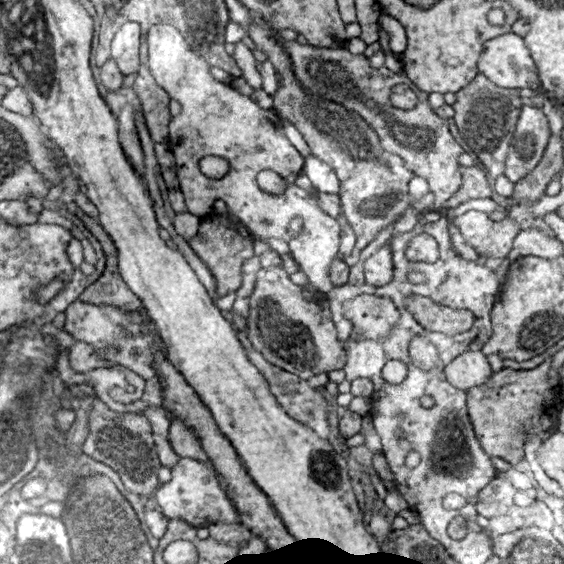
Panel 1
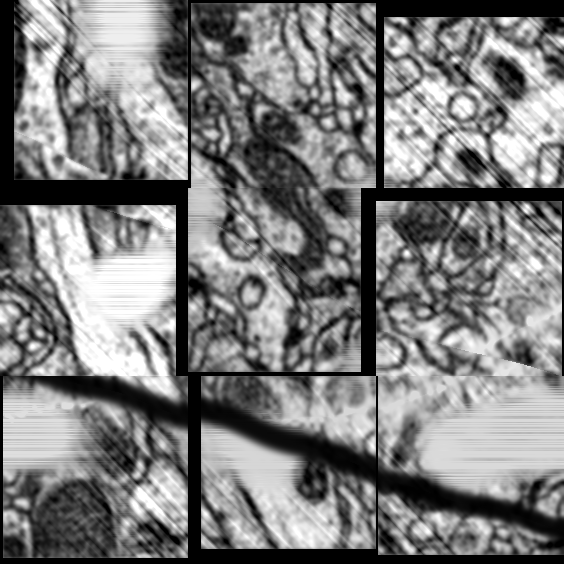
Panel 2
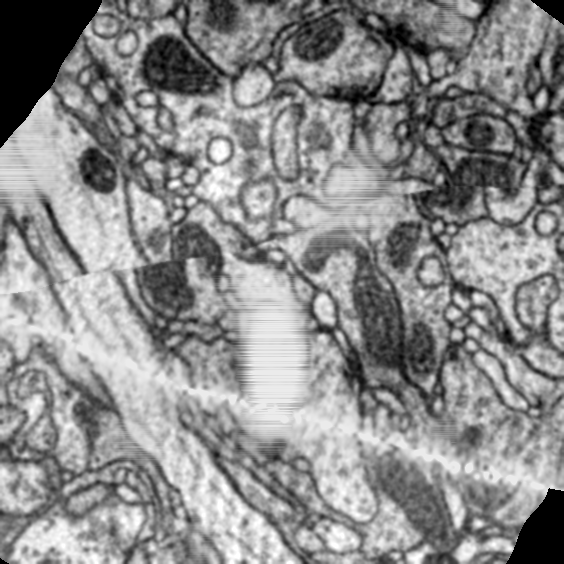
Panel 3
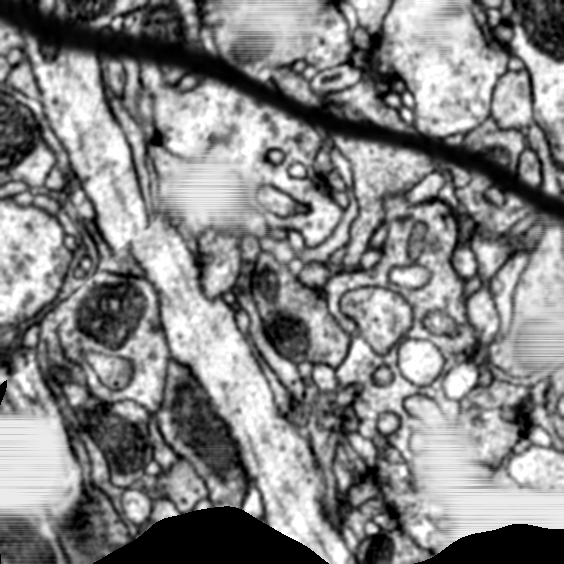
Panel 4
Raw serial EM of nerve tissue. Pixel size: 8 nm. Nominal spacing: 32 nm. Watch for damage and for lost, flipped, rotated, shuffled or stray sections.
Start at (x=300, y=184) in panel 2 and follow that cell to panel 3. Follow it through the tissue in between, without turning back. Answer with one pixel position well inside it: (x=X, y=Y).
(x=332, y=255)

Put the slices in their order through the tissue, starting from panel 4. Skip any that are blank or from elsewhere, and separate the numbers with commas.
4, 1, 3, 2

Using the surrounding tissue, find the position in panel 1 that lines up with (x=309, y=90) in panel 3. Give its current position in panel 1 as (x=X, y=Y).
(x=491, y=317)

